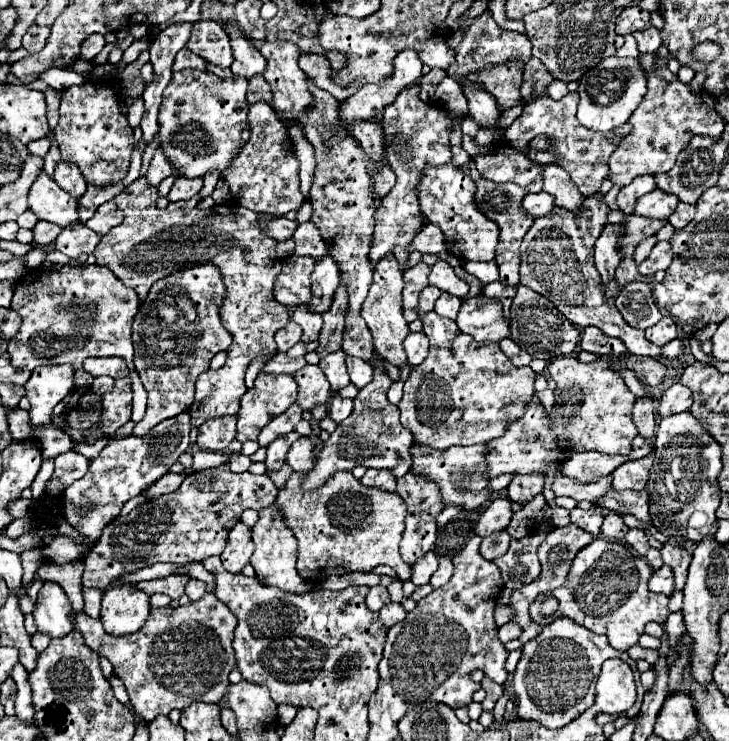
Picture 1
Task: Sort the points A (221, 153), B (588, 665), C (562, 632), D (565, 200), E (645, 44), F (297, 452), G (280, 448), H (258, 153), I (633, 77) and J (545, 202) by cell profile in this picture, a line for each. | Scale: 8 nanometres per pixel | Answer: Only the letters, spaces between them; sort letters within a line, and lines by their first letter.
A
B C
D
E
F
G
H
I
J

